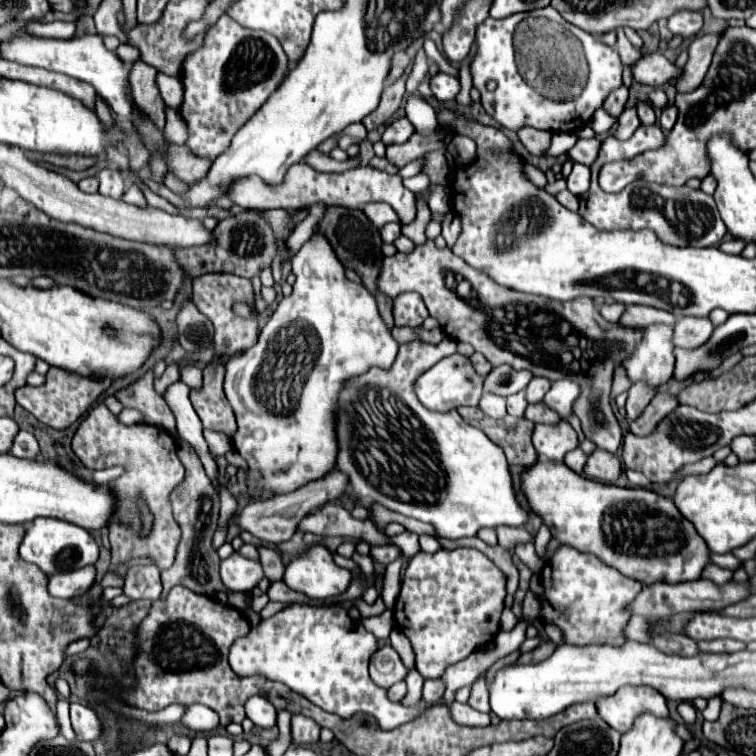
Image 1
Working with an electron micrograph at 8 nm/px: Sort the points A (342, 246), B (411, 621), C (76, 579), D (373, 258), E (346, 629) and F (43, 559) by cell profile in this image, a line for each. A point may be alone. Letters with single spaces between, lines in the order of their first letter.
A D
B
C
E
F

